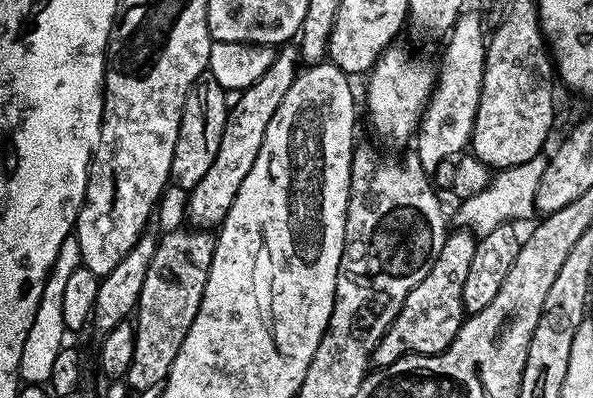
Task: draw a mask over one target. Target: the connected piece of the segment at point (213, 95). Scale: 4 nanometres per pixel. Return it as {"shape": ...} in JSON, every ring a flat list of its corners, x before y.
{"shape":[[204,72,191,85,191,90,187,93,185,108,181,112,181,124,177,132,177,144,173,148,170,181,176,182,183,192,190,192,201,180,201,176,209,172,213,160,217,160,217,148,221,148,221,136,225,132,228,109,228,91,223,90,221,84,217,84,217,80,213,80,209,72]]}

